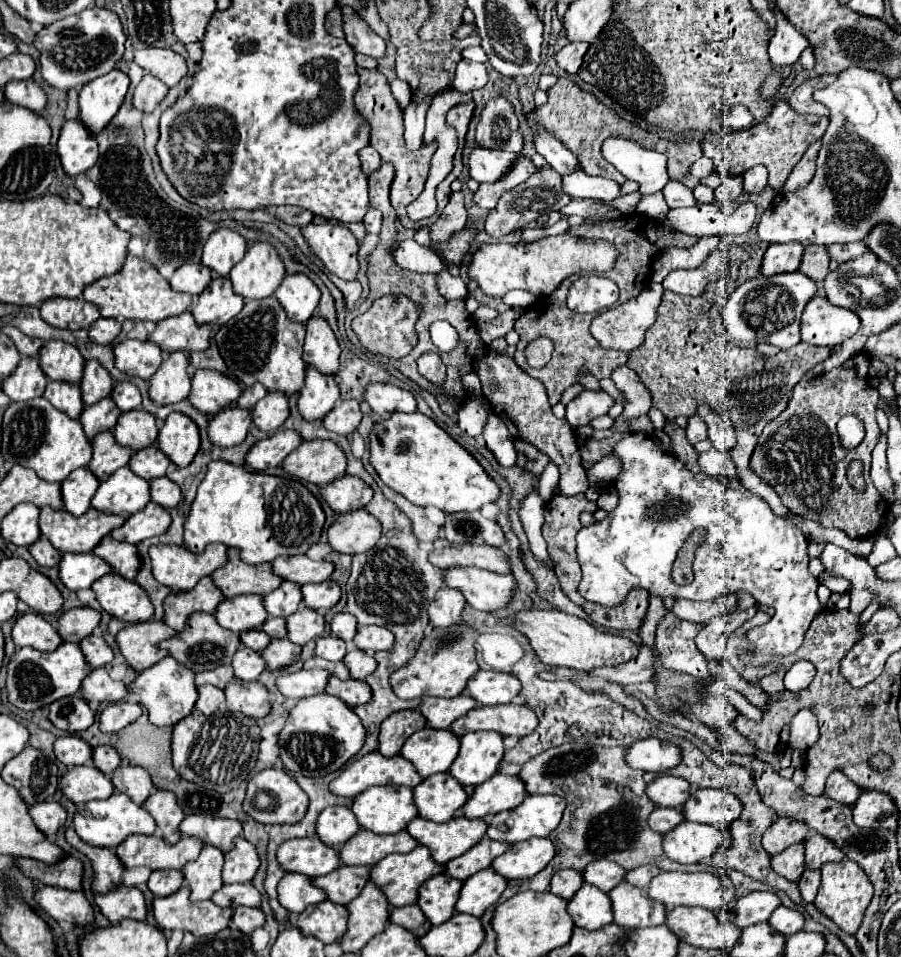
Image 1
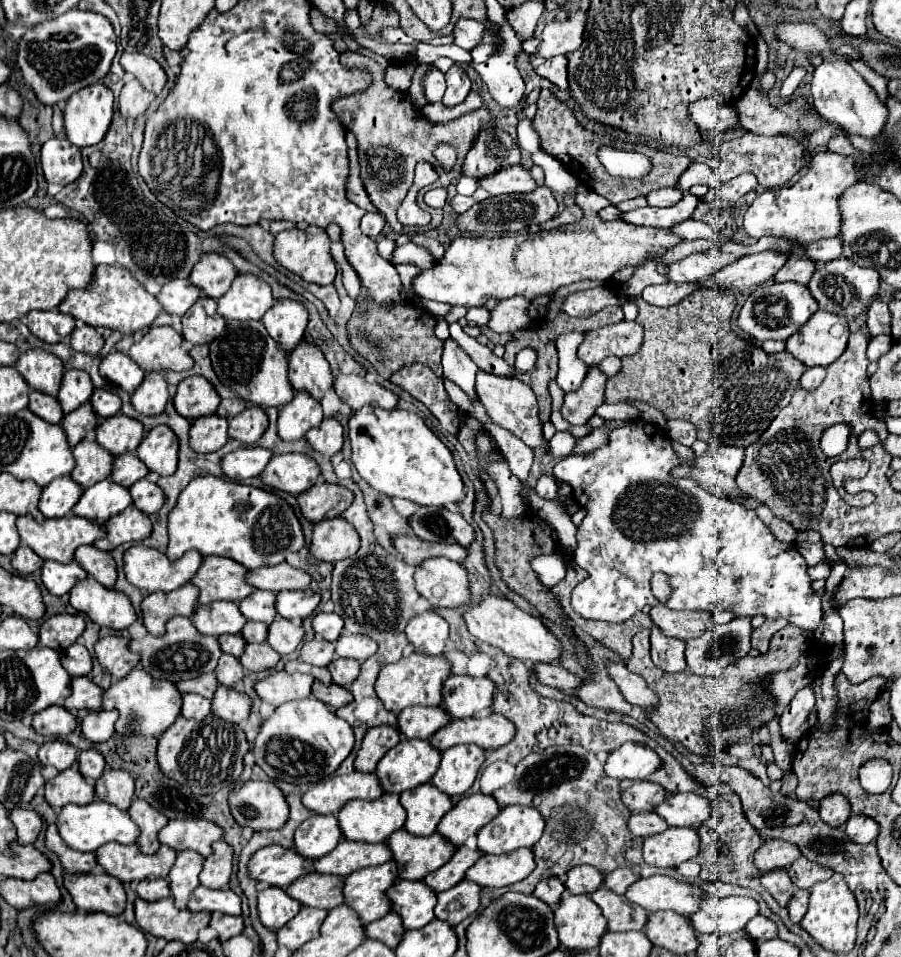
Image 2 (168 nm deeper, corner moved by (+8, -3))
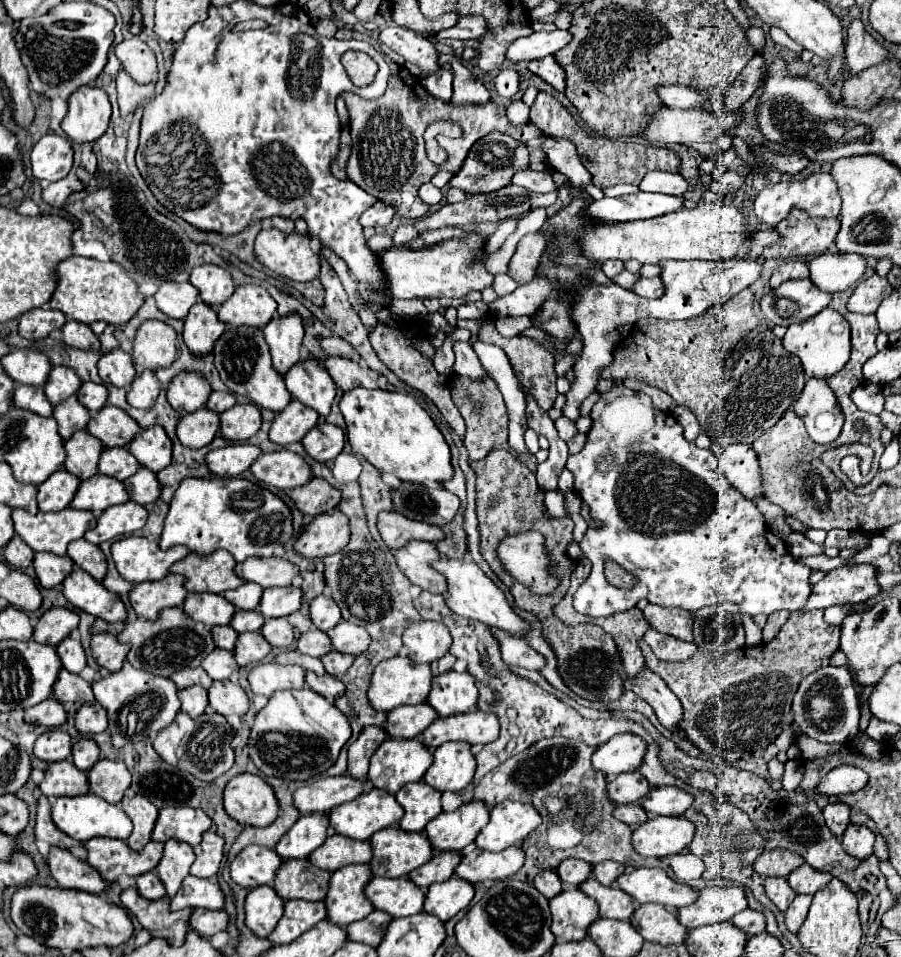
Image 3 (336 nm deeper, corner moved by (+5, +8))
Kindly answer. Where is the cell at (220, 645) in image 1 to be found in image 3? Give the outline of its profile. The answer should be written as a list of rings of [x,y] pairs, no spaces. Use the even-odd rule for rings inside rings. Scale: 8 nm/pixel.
[[[165,608],[161,610],[155,622],[145,618],[137,618],[131,624],[125,624],[123,632],[117,636],[119,642],[129,642],[131,650],[127,654],[127,662],[131,666],[143,668],[155,676],[171,676],[179,668],[197,668],[207,654],[215,648],[211,632],[201,622],[193,622],[181,608]]]

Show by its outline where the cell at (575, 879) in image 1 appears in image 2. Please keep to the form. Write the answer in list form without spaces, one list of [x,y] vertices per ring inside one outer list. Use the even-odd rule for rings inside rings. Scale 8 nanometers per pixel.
[[[550,877],[550,879],[542,879],[542,881],[536,885],[534,895],[536,895],[538,899],[542,899],[544,903],[548,903],[552,909],[556,909],[564,891],[566,891],[564,883],[562,883],[558,877]]]

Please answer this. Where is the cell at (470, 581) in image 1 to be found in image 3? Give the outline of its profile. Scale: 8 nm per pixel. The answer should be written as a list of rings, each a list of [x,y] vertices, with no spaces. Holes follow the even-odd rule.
[[[421,540],[407,542],[405,546],[393,550],[393,556],[397,556],[397,566],[401,568],[405,578],[409,578],[411,584],[421,586],[423,590],[433,594],[447,592],[445,578],[431,568],[431,562],[441,558],[433,542],[421,542]]]

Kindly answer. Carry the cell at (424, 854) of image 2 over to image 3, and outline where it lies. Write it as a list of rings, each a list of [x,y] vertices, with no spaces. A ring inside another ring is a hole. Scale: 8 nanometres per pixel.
[[[395,826],[369,838],[373,858],[369,862],[373,876],[401,878],[431,860],[433,848],[421,832],[403,832]]]

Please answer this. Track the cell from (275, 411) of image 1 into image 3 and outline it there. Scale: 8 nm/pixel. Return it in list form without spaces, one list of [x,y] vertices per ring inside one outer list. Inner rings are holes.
[[[235,404],[219,414],[219,434],[231,442],[245,442],[261,428],[261,412],[253,404]]]

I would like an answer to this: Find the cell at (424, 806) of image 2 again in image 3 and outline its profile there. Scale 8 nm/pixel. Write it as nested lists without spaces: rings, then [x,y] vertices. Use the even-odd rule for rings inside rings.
[[[411,782],[403,786],[395,800],[403,806],[405,816],[399,822],[399,828],[405,832],[423,832],[425,824],[441,812],[441,792],[421,782]]]

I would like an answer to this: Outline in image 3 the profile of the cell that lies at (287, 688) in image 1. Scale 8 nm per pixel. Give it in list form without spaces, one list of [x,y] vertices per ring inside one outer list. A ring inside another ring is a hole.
[[[277,662],[259,664],[249,672],[249,684],[253,694],[263,694],[269,698],[277,690],[303,688],[305,670],[301,666],[281,666]]]

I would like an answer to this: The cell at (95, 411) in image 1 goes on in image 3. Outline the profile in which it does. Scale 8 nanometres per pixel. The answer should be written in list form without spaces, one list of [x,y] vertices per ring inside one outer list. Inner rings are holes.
[[[71,396],[53,408],[53,418],[57,420],[59,434],[63,440],[69,440],[71,434],[85,428],[89,422],[89,410],[77,402],[77,396]]]

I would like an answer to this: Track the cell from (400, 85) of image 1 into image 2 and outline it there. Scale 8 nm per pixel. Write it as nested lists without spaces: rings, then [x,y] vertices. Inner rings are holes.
[[[408,61],[406,65],[390,65],[386,69],[386,85],[390,87],[396,87],[398,91],[408,91],[410,87],[410,79],[412,79],[412,73],[416,69],[416,61]]]

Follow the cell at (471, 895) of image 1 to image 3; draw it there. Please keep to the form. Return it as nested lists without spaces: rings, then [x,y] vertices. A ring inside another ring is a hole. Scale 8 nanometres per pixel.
[[[449,878],[441,884],[433,884],[425,892],[423,912],[437,916],[441,922],[447,922],[457,912],[465,910],[473,900],[473,884],[461,882],[461,878]]]

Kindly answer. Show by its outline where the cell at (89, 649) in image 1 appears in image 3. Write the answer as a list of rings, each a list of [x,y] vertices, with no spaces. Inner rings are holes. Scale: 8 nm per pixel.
[[[65,638],[63,642],[57,644],[57,656],[61,658],[63,662],[63,668],[73,672],[73,674],[79,674],[85,664],[87,664],[87,658],[85,658],[85,652],[83,652],[83,646],[79,640],[73,640],[73,638]]]

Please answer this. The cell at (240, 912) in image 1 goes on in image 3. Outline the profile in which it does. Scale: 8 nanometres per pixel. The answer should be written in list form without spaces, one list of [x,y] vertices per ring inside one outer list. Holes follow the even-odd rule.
[[[195,908],[191,918],[189,918],[189,926],[201,934],[201,938],[209,938],[221,930],[227,928],[227,914],[223,910],[201,910],[201,908]]]

